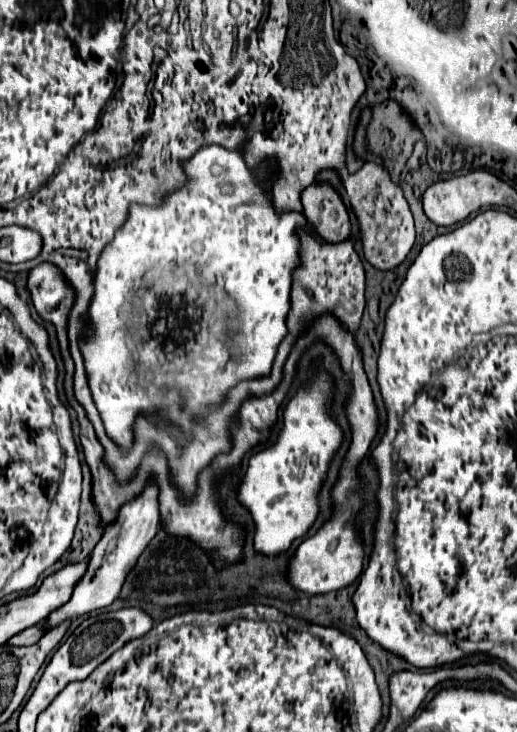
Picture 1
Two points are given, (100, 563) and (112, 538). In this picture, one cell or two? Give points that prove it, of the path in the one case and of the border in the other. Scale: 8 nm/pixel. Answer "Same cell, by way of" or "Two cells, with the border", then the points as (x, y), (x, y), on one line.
Same cell, by way of (99, 548)

